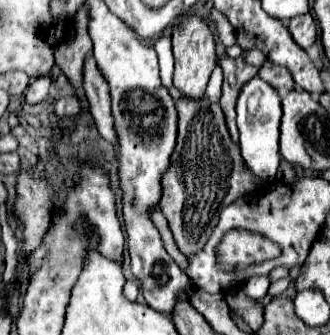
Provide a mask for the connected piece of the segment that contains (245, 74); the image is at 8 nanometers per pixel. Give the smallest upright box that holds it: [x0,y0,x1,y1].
[221,56,259,142]

